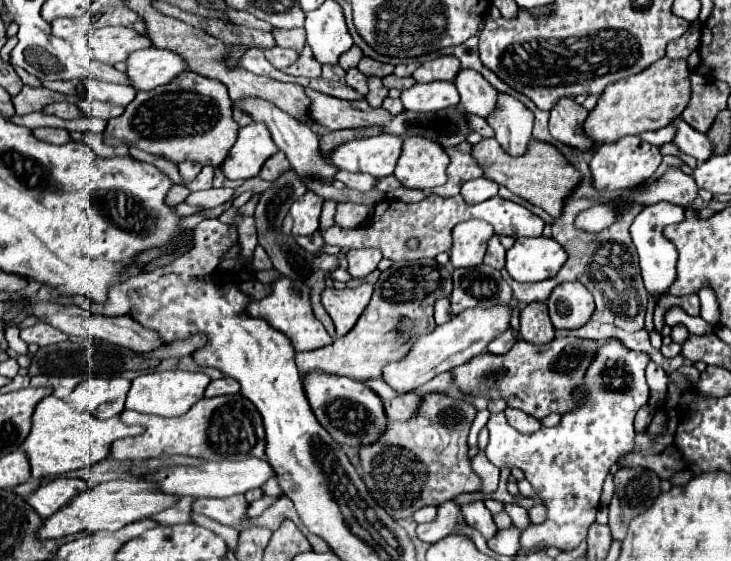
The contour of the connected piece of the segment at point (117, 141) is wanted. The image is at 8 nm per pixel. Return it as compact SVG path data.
M183 71L183 75L175 77L169 85L151 91L137 91L137 97L127 105L125 113L107 123L103 141L111 147L139 147L141 151L165 157L175 165L193 161L219 167L233 147L239 129L231 113L231 99L223 83L201 77L193 71Z

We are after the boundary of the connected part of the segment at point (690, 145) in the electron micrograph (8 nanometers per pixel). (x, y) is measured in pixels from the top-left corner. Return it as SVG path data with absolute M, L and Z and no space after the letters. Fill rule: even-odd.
M677 117L675 121L671 121L669 125L675 127L675 137L673 143L679 147L681 153L695 157L697 161L705 161L707 157L711 157L713 149L711 145L707 145L707 137L705 133L695 131L691 125L687 125L681 117Z

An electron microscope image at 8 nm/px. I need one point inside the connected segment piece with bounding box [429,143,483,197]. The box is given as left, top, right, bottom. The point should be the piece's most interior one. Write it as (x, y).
(462, 168)

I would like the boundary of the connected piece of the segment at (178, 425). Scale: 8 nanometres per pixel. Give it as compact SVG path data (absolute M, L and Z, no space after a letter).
M239 393L201 399L185 415L173 419L159 415L141 415L127 409L119 417L125 425L143 425L145 433L139 437L117 439L111 445L109 453L109 457L117 461L137 461L167 455L189 455L203 461L239 461L243 457L265 457L263 419L257 407Z

